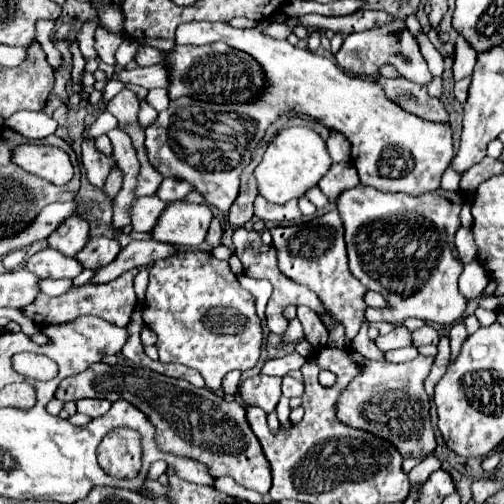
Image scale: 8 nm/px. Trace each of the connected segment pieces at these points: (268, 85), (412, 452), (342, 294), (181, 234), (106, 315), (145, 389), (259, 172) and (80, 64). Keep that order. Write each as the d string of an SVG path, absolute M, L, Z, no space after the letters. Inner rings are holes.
M262 21L254 29L236 29L228 23L184 23L176 29L176 45L204 45L217 41L224 41L226 45L238 51L244 51L252 55L262 71L264 71L264 87L252 99L252 103L202 103L190 97L180 97L176 101L170 101L170 107L162 113L158 113L156 121L146 127L146 153L148 161L154 165L154 169L162 177L174 177L174 179L186 179L192 183L194 191L202 193L206 203L216 207L222 213L228 213L230 205L238 197L240 187L240 173L250 163L254 149L266 135L268 127L288 113L300 113L308 115L320 125L334 129L342 133L351 145L351 158L354 167L358 169L360 181L364 185L370 185L374 189L386 191L386 193L412 193L420 195L426 191L436 191L440 187L440 177L444 169L450 165L454 157L452 149L452 129L448 123L430 123L420 117L410 115L400 105L396 105L378 81L362 79L356 75L348 75L344 69L340 69L334 61L320 57L316 53L310 53L308 49L300 49L296 45L290 45L288 41L278 41L272 37L266 37L262 29L268 25L268 21Z
M352 351L352 359L360 359L364 371L348 383L348 387L340 393L336 405L336 417L340 423L348 423L350 427L364 429L372 435L380 435L388 443L396 445L400 455L426 459L436 449L436 437L430 423L430 397L424 391L424 379L430 373L434 363L432 357L418 355L408 363L386 363L386 361L370 361Z
M328 211L326 215L314 217L304 225L290 227L272 227L272 243L278 251L278 267L292 281L306 285L318 293L320 301L328 307L332 317L346 327L350 339L356 337L360 323L364 321L364 293L366 287L356 281L348 271L348 257L344 245L344 223L338 211Z
M174 201L160 215L158 225L152 231L152 239L170 245L198 247L206 239L212 217L214 215L208 205Z
M128 271L124 275L120 275L116 281L104 283L104 285L82 285L78 289L70 289L64 295L58 297L50 297L40 293L32 305L28 305L24 309L24 315L30 317L40 329L46 325L62 325L62 323L70 323L72 319L78 319L82 315L94 315L94 317L102 317L112 325L118 327L126 327L130 321L130 315L136 307L136 295L134 295L134 287L132 287L132 279L136 277L138 271Z
M94 363L86 371L66 377L60 383L56 395L56 399L62 401L76 401L80 397L96 397L108 401L126 399L144 411L154 423L156 443L162 451L198 459L210 469L214 479L230 475L242 487L254 489L258 493L268 493L268 485L272 485L268 459L264 459L262 447L246 421L246 405L238 401L228 403L208 389L198 389L184 379L166 377L150 369L126 365L110 367L106 363Z
M290 127L290 129L284 129L282 133L278 133L274 137L274 141L268 145L254 175L258 181L260 195L266 197L270 203L284 205L290 199L304 197L308 189L316 187L318 181L330 169L330 165L332 165L332 159L328 155L326 143L316 131L312 131L308 127Z
M70 43L70 51L72 51L72 57L74 57L74 69L72 69L72 79L74 79L74 83L82 85L82 79L80 79L80 75L82 75L82 71L84 71L86 59L82 57L82 53L80 53L80 49L78 49L78 45L76 45L76 43Z

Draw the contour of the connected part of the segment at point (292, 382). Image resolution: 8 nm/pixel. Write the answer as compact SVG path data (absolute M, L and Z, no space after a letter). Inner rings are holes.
M284 377L282 379L282 395L284 397L300 397L304 393L304 385L302 381L296 381L294 377Z

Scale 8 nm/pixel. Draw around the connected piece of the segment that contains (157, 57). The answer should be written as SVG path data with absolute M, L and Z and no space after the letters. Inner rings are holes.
M141 45L140 49L138 49L138 60L136 62L141 67L151 66L160 63L162 57L164 57L164 53L160 53L158 49L152 49L148 45Z

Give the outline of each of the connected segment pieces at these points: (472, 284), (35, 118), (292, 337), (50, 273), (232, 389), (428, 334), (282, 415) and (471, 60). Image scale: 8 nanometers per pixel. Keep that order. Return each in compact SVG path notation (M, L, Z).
M468 263L460 275L460 291L466 295L466 299L478 299L484 295L484 289L488 285L488 273L478 263Z
M18 111L6 121L6 125L14 131L20 131L28 139L48 137L58 127L58 123L44 111Z
M297 318L289 320L288 327L283 334L281 343L289 344L304 337L303 327Z
M44 249L32 255L26 261L26 269L36 273L38 277L54 277L54 279L74 279L84 271L84 267L78 263L76 257L68 257L56 249Z
M233 370L226 374L222 381L222 387L225 394L235 395L241 382L242 372Z
M424 325L424 327L416 329L416 331L412 331L412 345L414 345L414 347L432 345L432 343L438 345L438 333L436 333L432 327Z
M280 399L280 401L278 401L278 405L276 405L276 413L278 413L278 419L280 419L282 427L288 427L288 425L290 425L290 419L288 419L288 415L290 415L288 399Z
M458 35L456 37L456 43L454 43L454 65L452 65L454 81L460 81L466 73L472 73L474 65L476 65L476 53Z

